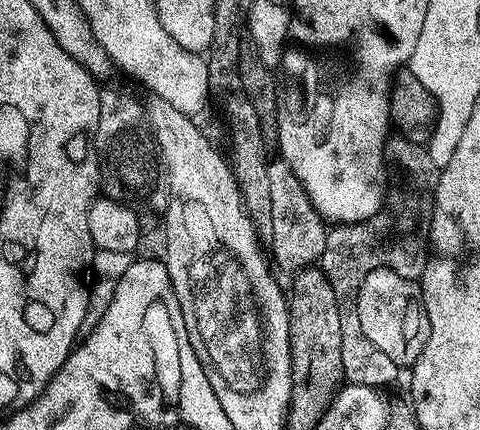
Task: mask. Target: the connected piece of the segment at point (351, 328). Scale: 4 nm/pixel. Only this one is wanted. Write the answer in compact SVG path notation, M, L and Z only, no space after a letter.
M398 135L388 136L385 144L383 144L383 159L385 162L385 196L383 206L377 211L377 215L373 215L364 221L356 221L354 223L339 223L334 227L328 228L327 238L325 239L325 251L321 258L321 268L323 274L329 279L329 283L333 287L333 295L337 295L337 303L339 304L339 314L341 315L341 367L343 368L343 381L349 385L364 385L365 387L373 387L382 390L383 385L391 385L398 379L401 373L401 367L397 363L393 363L393 359L389 359L389 355L384 355L378 347L373 347L373 343L369 343L369 339L365 339L365 331L361 331L361 319L357 319L357 295L361 283L365 283L365 275L369 275L369 271L374 269L382 269L388 263L397 263L393 261L419 261L426 262L429 256L429 242L431 240L431 220L433 219L433 211L435 210L435 192L437 191L437 183L439 182L440 166L433 163L433 159L429 159L426 148L423 145L413 143L409 139Z

